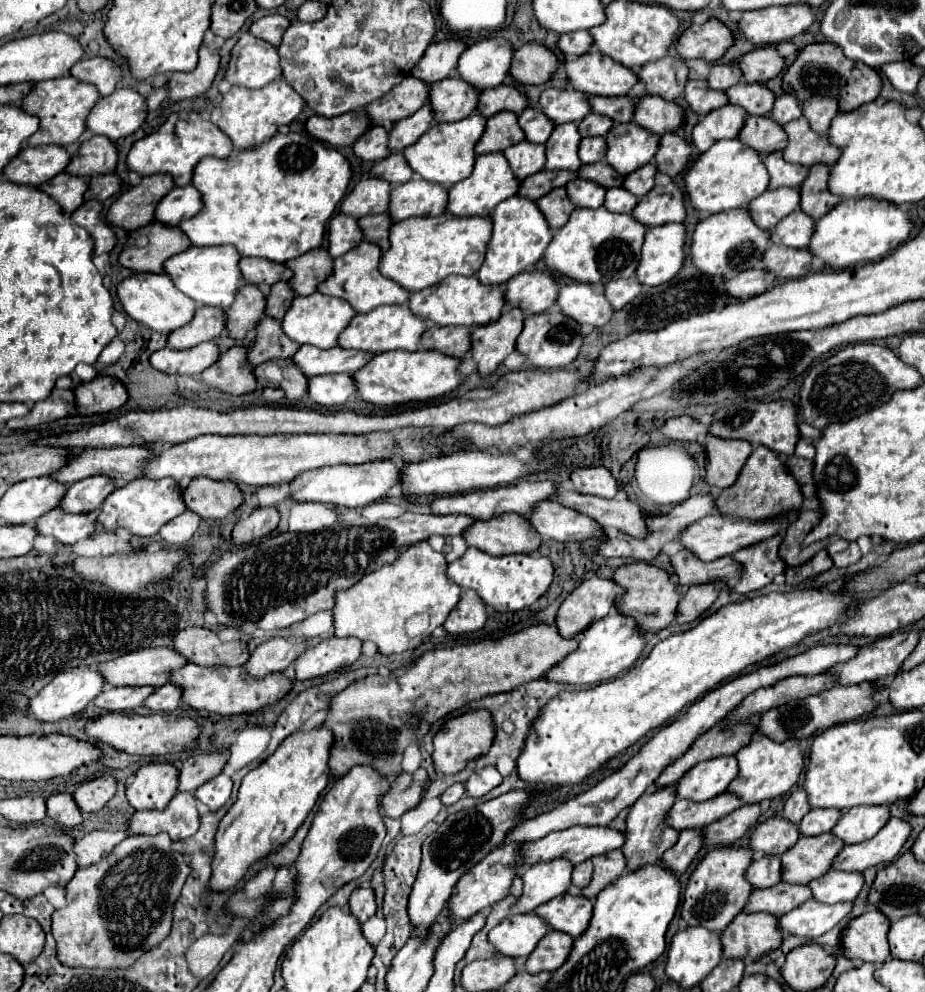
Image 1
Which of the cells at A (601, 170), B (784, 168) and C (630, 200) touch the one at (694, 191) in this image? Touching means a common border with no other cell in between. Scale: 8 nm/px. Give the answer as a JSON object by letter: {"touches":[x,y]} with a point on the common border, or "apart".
{"A":"apart","B":{"touches":[767,172]},"C":"apart"}

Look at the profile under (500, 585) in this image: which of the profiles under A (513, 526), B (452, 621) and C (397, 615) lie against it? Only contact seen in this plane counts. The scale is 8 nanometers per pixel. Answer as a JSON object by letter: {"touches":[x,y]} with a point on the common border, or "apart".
{"A":{"touches":[500,555]},"B":{"touches":[477,596]},"C":{"touches":[451,579]}}

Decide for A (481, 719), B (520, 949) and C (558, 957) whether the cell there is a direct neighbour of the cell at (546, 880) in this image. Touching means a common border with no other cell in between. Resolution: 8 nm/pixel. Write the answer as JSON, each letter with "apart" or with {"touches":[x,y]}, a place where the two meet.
{"A":"apart","B":{"touches":[523,912]},"C":"apart"}

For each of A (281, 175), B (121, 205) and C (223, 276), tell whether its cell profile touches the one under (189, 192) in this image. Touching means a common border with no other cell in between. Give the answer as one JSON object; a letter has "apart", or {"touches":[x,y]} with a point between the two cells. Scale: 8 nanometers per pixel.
{"A":{"touches":[202,204]},"B":{"touches":[161,199]},"C":"apart"}

